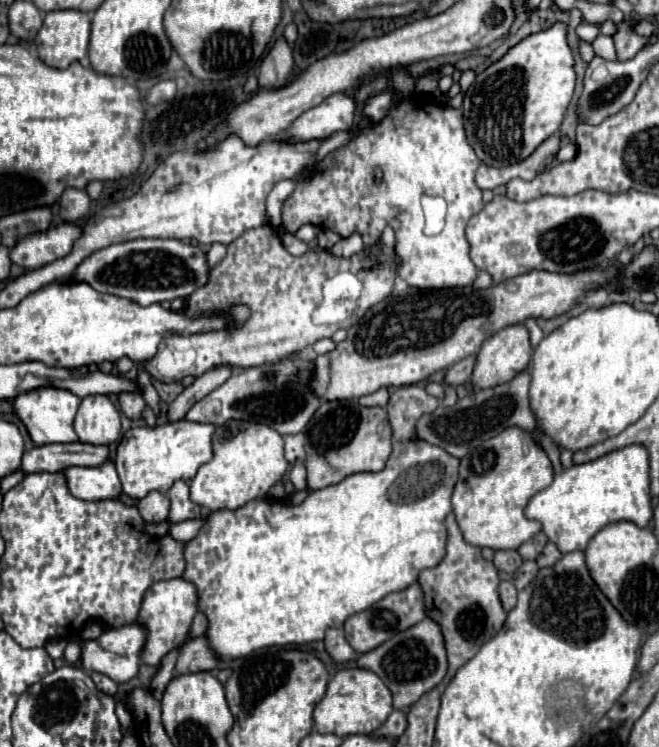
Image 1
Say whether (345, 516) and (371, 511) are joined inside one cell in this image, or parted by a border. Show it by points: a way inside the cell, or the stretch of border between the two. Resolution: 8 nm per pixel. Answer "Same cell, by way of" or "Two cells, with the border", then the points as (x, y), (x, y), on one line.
Same cell, by way of (358, 512)

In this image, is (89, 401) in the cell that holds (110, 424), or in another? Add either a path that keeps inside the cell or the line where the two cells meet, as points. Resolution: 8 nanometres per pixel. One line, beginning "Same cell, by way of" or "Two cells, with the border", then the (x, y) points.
Same cell, by way of (107, 424), (102, 414), (89, 410)

